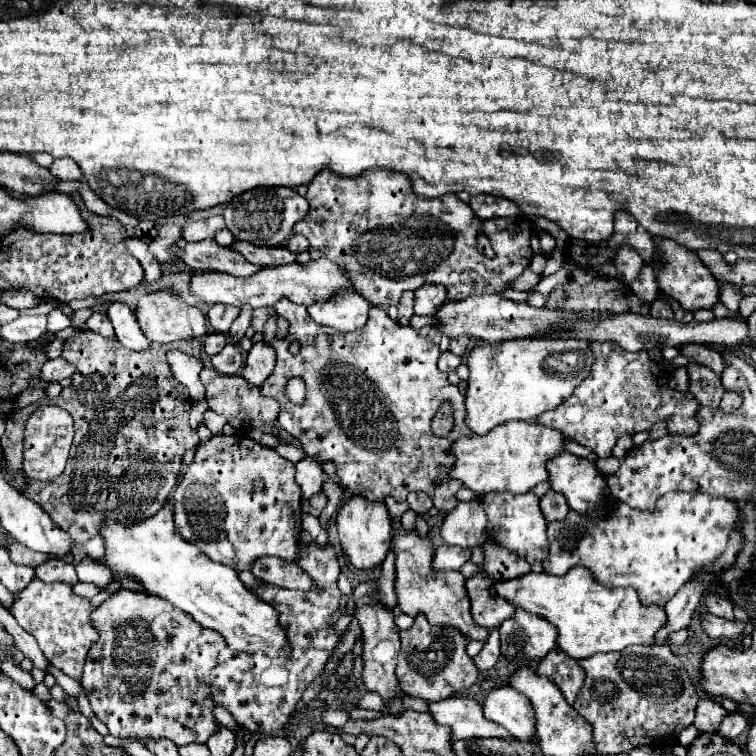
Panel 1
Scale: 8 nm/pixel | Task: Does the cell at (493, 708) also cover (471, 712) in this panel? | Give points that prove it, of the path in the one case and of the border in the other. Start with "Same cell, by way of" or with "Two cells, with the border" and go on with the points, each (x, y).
Two cells, with the border (482, 705), (485, 717), (494, 722), (494, 724), (498, 724), (498, 726), (504, 728), (504, 730), (507, 730), (508, 734), (515, 741)

